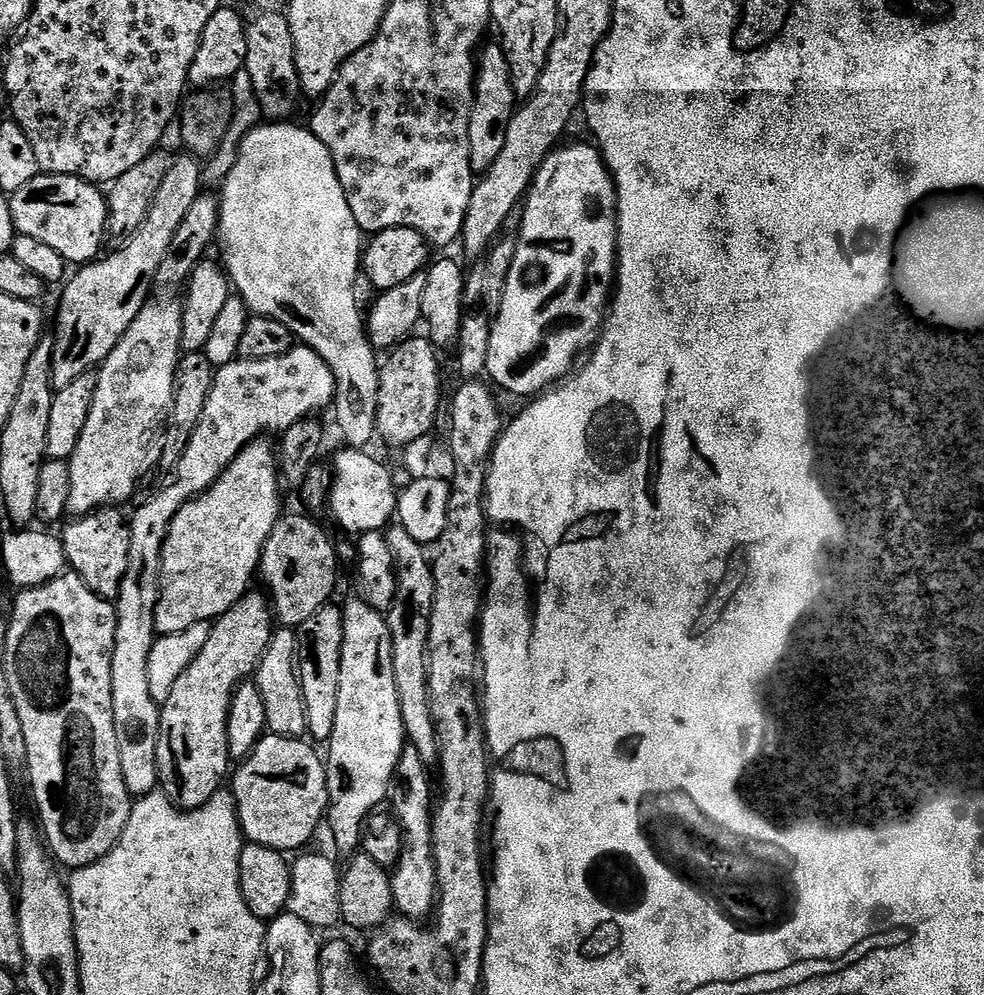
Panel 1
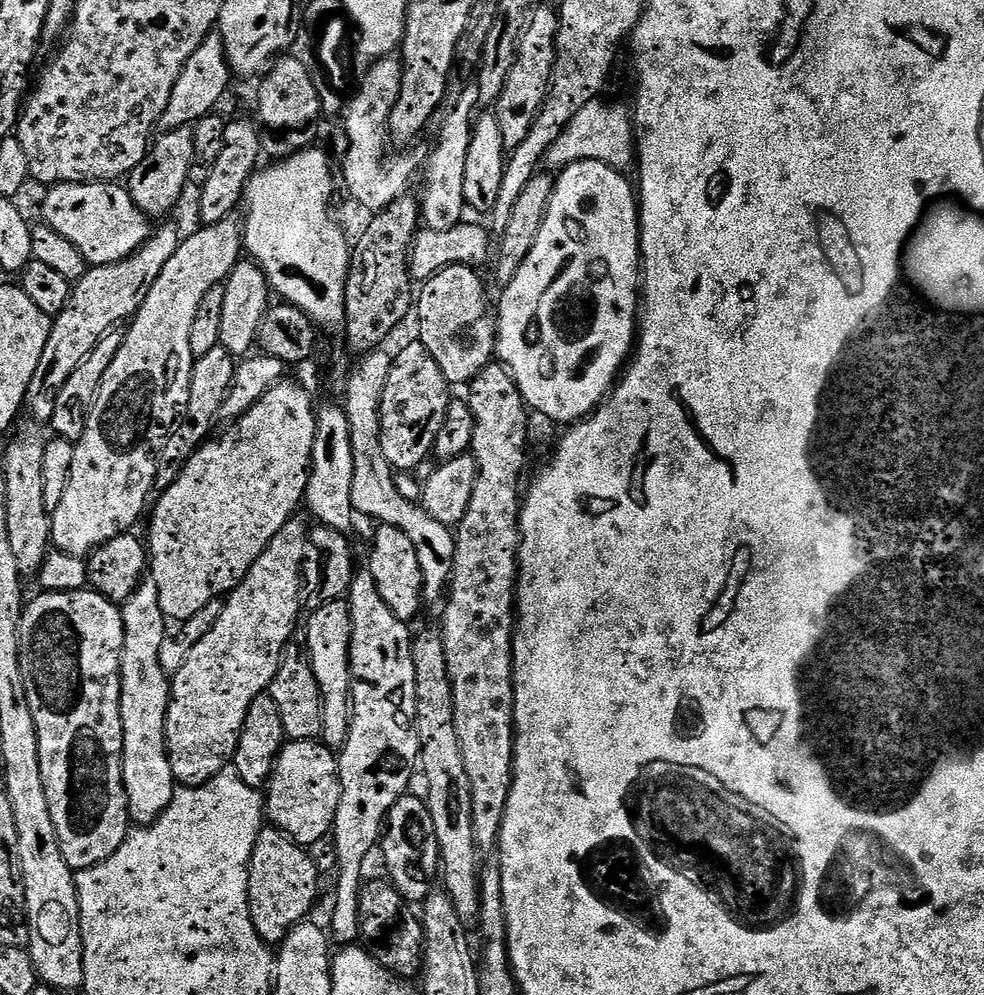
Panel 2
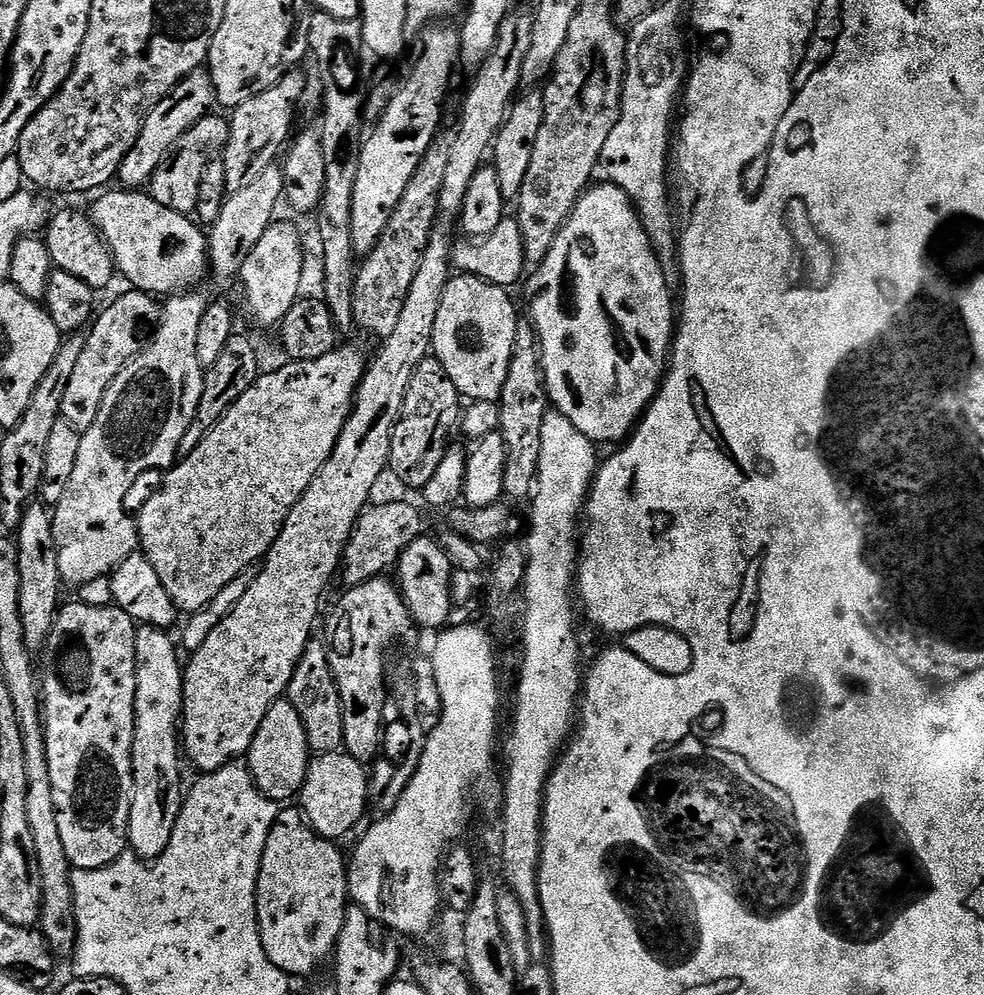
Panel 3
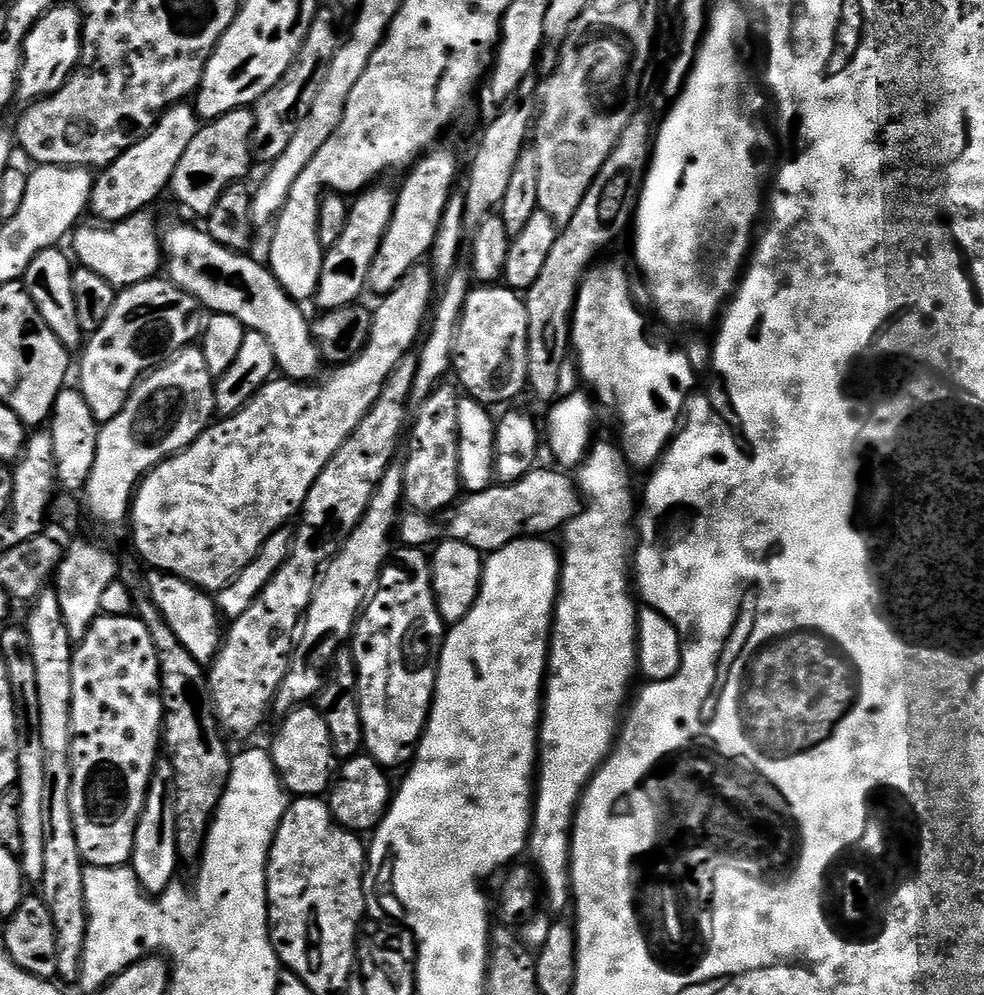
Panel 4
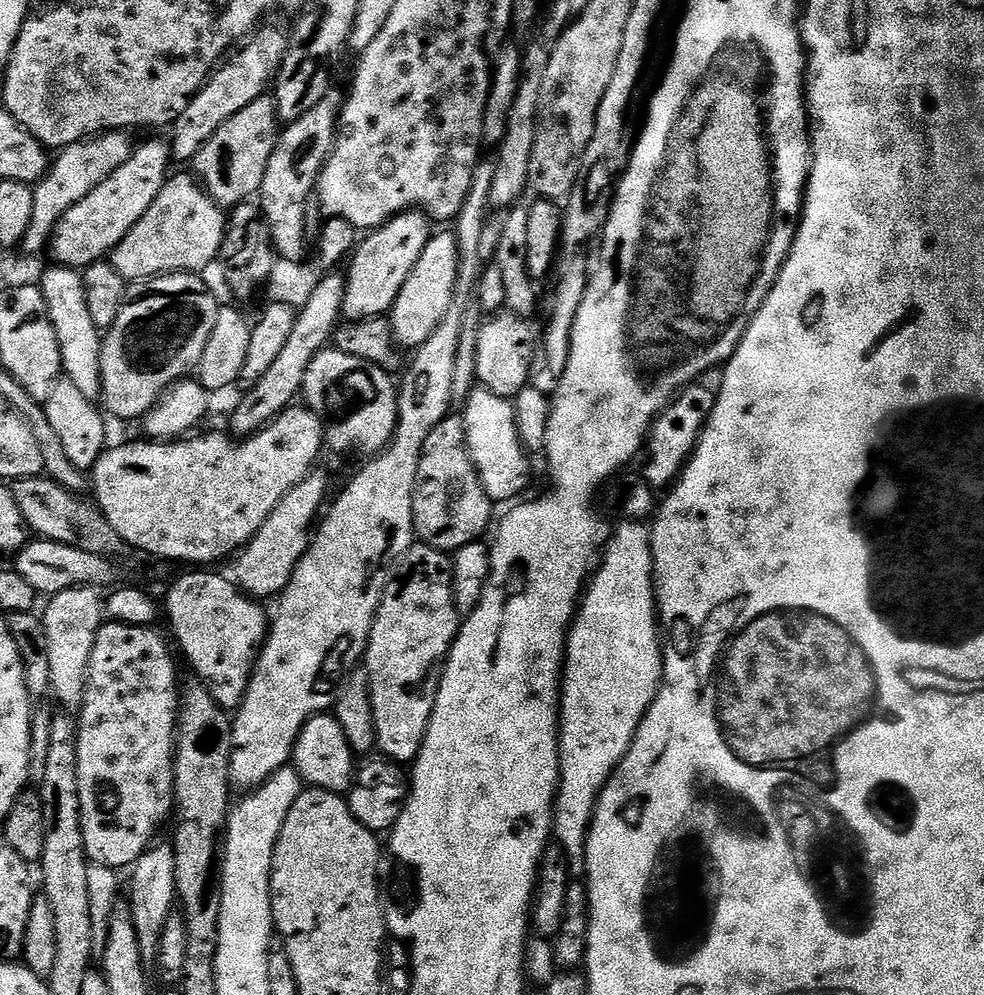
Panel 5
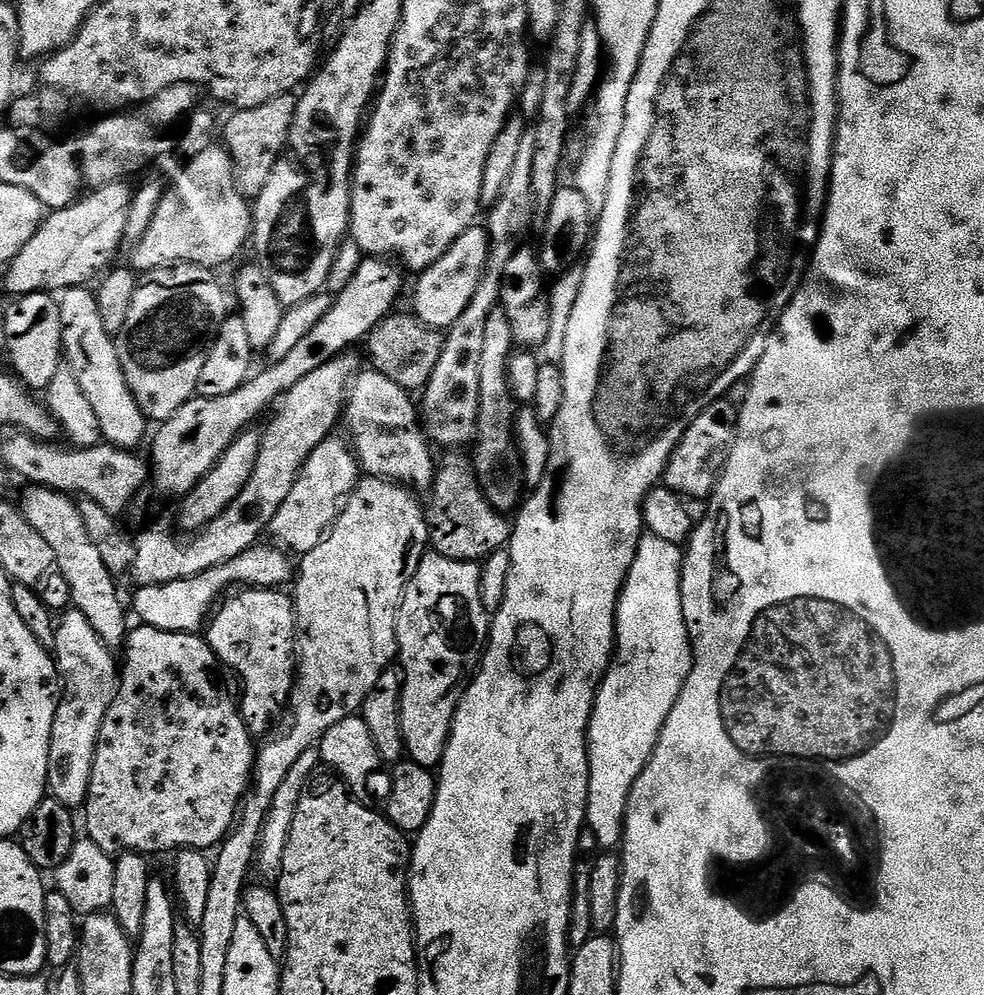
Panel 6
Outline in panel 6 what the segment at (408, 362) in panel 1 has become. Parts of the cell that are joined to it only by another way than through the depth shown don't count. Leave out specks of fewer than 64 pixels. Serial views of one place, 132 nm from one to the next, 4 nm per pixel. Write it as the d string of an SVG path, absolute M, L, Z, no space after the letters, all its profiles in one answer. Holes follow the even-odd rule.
M448 454L436 465L436 477L427 493L426 519L431 551L439 556L463 560L465 562L483 562L495 552L501 551L508 543L510 524L501 513L490 506L480 484L476 480L474 464L464 454Z

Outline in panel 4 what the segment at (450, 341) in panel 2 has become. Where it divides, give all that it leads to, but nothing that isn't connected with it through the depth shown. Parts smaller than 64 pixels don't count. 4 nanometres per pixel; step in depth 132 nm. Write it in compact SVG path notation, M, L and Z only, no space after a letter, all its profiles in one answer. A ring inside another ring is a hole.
M495 284L478 286L471 289L464 303L463 318L460 320L459 330L456 331L456 338L453 344L453 371L455 376L457 375L460 378L461 384L467 389L466 392L472 398L485 405L493 406L492 404L498 402L508 402L514 399L522 390L525 391L527 387L529 318L526 315L524 301L525 299L515 289Z

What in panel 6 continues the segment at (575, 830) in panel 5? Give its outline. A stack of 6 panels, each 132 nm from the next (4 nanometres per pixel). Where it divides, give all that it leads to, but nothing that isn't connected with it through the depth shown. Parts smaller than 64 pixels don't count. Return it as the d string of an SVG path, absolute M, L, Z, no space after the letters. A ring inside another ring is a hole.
M648 534L641 539L634 562L628 571L628 577L624 580L624 588L620 591L616 601L616 618L614 629L614 649L616 648L616 657L611 657L602 679L594 692L592 701L592 717L588 720L588 804L584 807L586 817L586 827L594 832L599 847L604 850L612 850L621 843L624 833L624 808L628 804L628 795L642 770L648 765L652 752L656 749L658 734L666 722L672 707L676 705L676 700L684 688L684 678L688 675L690 661L692 659L692 646L688 634L688 626L684 621L684 611L682 610L682 596L680 594L680 569L682 567L682 548L679 544L671 544L662 538Z

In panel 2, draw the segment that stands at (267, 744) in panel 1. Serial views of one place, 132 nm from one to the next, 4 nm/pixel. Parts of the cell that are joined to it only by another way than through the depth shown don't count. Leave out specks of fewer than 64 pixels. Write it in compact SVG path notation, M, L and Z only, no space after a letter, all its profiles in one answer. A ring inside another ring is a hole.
M294 740L285 743L276 769L266 785L266 816L284 835L301 846L313 846L333 831L340 801L340 762L337 753L320 740Z

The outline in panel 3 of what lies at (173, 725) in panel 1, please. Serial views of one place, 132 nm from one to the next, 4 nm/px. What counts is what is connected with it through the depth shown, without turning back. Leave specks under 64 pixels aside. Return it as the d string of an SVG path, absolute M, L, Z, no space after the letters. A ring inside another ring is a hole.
M440 230L433 231L429 238L429 244L422 254L421 261L418 262L417 274L414 276L414 282L410 285L409 294L406 296L406 302L402 305L401 314L398 315L398 322L395 323L394 330L390 336L382 340L381 348L377 350L376 357L367 361L364 376L360 380L360 384L356 387L356 395L352 401L352 413L348 416L346 426L342 430L342 434L338 438L338 442L334 446L334 450L330 454L330 458L322 466L322 470L318 470L318 474L310 482L310 486L306 486L306 490L302 494L302 498L298 498L298 502L291 510L288 511L288 517L285 518L283 526L280 528L280 536L268 548L268 555L264 557L259 565L254 582L250 582L250 590L246 590L246 594L242 594L242 602L238 602L238 606L234 606L226 614L226 618L222 618L218 622L218 626L214 626L214 630L210 630L210 638L206 638L206 642L202 642L202 646L198 646L198 650L191 653L190 659L187 661L184 668L184 710L182 713L182 748L186 753L186 760L197 768L197 773L207 774L217 772L222 766L239 761L241 757L247 753L248 747L254 742L254 734L258 734L258 726L262 726L262 718L266 718L266 710L270 710L270 706L274 706L274 702L281 699L287 693L290 686L290 678L296 672L298 662L302 658L302 654L308 649L309 640L313 639L314 632L312 627L316 624L316 615L320 612L320 599L324 596L324 587L328 584L328 579L332 575L337 575L338 569L341 567L341 560L344 557L344 548L351 537L351 532L355 528L355 522L359 518L360 513L364 511L370 504L372 499L372 491L376 488L376 483L380 480L380 475L386 472L388 468L388 459L390 458L390 442L394 438L394 426L400 421L400 411L404 405L406 390L410 386L410 378L418 370L418 366L429 359L430 349L432 347L432 339L434 338L434 320L437 317L439 302L442 299L442 292L446 288L450 277L453 275L452 267L452 250L454 240L451 240L446 233Z

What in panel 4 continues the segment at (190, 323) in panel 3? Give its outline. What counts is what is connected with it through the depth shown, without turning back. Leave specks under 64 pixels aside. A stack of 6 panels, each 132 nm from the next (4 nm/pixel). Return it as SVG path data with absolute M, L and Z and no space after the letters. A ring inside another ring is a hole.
M200 347L183 348L160 367L141 376L128 395L126 406L101 427L94 468L82 493L86 512L104 524L120 524L123 520L125 523L133 495L145 475L169 456L189 448L216 415L214 378L206 370ZM76 540L63 549L60 566L54 577L54 590L58 594L58 606L62 606L62 618L66 622L66 630L73 641L79 642L88 632L90 625L101 615L102 593L106 586L117 583L118 556L107 552L100 544L87 544L84 540Z

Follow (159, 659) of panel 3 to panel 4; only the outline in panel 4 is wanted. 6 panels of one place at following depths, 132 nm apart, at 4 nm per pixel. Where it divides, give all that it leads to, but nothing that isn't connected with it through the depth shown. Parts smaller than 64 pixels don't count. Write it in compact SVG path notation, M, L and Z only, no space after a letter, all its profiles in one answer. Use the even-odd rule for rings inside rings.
M160 758L156 761L156 770L152 773L152 781L148 787L148 797L140 815L140 821L134 834L134 850L130 867L135 872L140 887L149 894L159 894L173 883L178 865L176 854L176 815L174 814L174 770L172 761Z

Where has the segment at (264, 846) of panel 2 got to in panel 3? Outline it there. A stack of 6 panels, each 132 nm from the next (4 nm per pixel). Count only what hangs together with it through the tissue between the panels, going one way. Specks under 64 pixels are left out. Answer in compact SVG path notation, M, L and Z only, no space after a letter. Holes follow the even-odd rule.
M284 806L277 811L274 826L270 826L270 838L266 838L266 850L262 854L256 883L256 921L266 958L270 958L270 962L288 973L289 977L310 975L319 964L327 960L329 963L336 951L336 939L342 932L350 907L348 864L346 856L336 848L339 847L333 841L322 838L308 827L299 807Z

